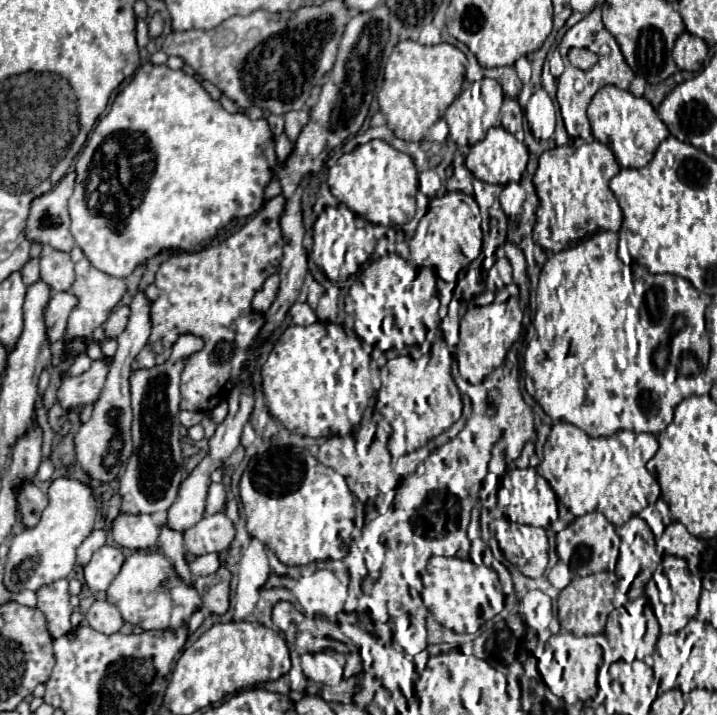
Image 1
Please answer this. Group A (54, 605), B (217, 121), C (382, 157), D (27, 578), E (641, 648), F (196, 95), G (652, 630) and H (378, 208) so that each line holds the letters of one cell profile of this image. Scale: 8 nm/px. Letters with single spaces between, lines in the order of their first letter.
A
B F
C H
D
E G

